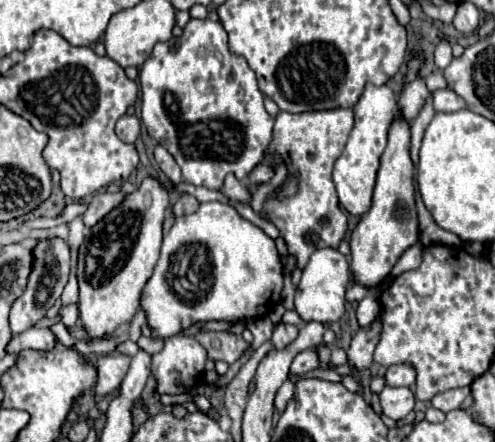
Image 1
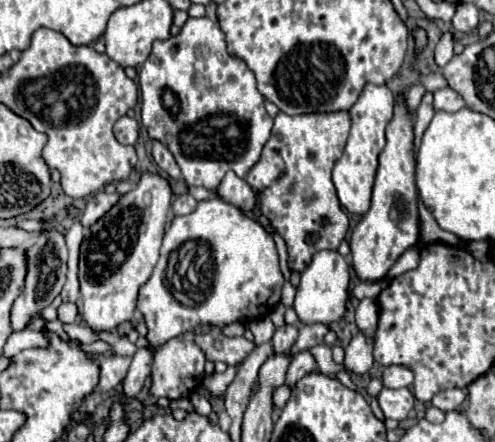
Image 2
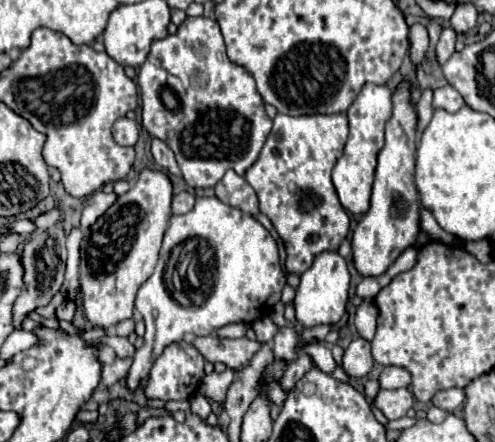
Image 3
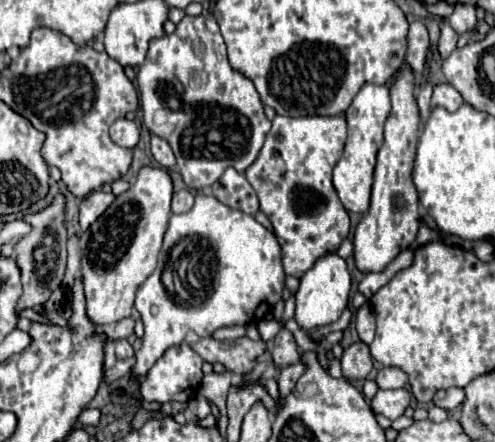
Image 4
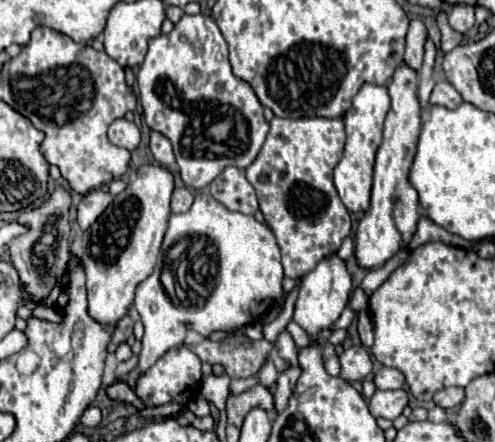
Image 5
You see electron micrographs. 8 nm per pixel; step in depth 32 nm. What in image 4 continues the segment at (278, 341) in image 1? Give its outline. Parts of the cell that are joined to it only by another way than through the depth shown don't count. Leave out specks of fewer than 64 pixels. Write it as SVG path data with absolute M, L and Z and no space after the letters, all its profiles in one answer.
M286 328L280 330L280 334L276 336L276 340L270 346L270 354L272 354L272 360L278 370L282 370L290 364L296 364L300 360L298 348L296 348L296 342L294 342L294 336L290 330L286 330Z

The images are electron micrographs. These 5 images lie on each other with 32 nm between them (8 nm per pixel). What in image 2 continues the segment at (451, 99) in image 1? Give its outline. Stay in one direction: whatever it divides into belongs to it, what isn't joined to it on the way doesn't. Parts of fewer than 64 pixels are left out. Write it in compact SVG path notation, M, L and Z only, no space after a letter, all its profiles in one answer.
M450 86L440 88L434 92L434 110L444 110L444 112L458 112L460 108L464 108L464 98L452 90Z

